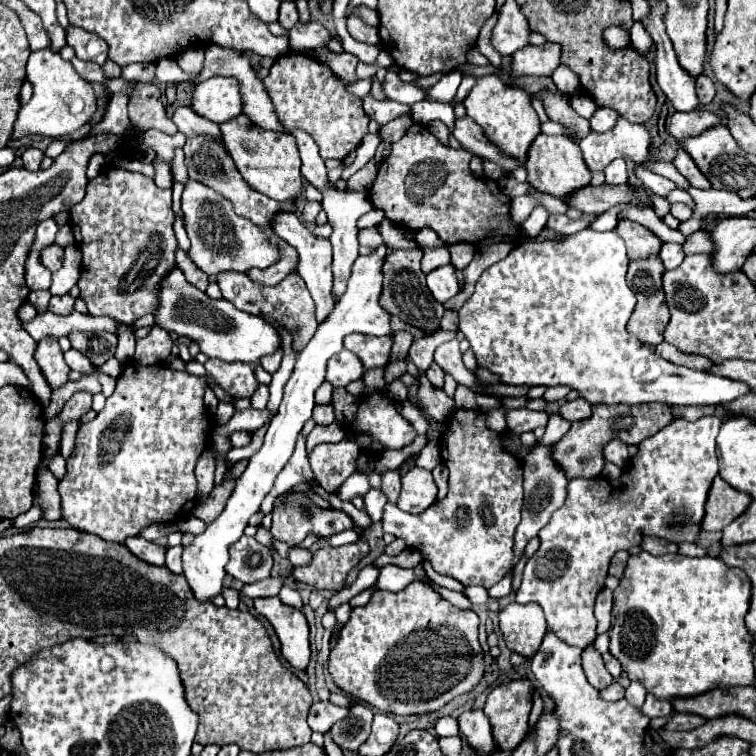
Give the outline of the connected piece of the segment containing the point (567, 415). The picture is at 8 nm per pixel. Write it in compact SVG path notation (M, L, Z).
M580 397L574 399L574 401L566 401L562 403L560 407L560 415L566 419L566 421L578 421L578 419L586 419L592 415L592 405L584 403Z

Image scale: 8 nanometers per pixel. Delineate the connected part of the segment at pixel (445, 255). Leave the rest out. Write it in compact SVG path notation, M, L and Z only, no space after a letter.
M434 247L434 249L424 249L424 257L422 257L422 271L430 273L432 269L440 267L440 265L448 265L450 263L450 251L444 247Z

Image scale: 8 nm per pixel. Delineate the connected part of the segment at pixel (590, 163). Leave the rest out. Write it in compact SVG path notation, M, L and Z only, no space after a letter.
M620 117L616 121L616 125L612 127L612 131L606 133L590 133L580 141L580 149L582 149L582 159L588 167L588 171L604 171L604 167L614 161L616 157L622 159L632 159L636 165L644 163L648 159L648 149L652 147L652 135L648 133L648 129L644 125L638 123L628 123L624 117Z

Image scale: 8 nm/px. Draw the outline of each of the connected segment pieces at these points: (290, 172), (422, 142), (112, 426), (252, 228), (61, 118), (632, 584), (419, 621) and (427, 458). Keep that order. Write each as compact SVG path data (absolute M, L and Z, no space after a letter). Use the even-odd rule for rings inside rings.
M243 113L222 123L220 131L222 131L224 145L228 147L228 153L232 155L238 171L242 173L242 177L250 187L276 201L286 201L290 197L296 199L302 193L300 157L298 157L296 141L292 139L290 133L256 127L256 123L252 123Z
M414 123L408 133L392 145L390 157L380 165L378 177L370 189L370 201L376 209L382 209L384 215L398 223L404 229L422 229L432 227L442 241L448 245L452 243L480 243L488 237L502 237L502 235L518 235L518 225L510 219L510 197L506 197L500 187L492 179L476 179L470 171L470 159L474 155L466 149L452 149L442 145L436 135L432 135L424 125Z
M136 359L124 363L122 373L116 379L116 389L106 399L106 407L96 415L94 421L82 423L78 429L74 455L66 463L68 475L58 485L62 497L62 519L66 519L78 531L94 533L106 541L124 543L128 537L136 537L140 529L154 521L180 521L192 515L192 509L196 505L194 467L202 451L208 449L210 439L206 439L206 435L210 435L212 431L212 415L204 405L208 377L236 399L250 397L258 387L254 365L208 359L204 367L208 375L198 377L186 371L176 371L164 363L140 365L136 363Z
M188 181L182 193L182 211L186 217L186 231L190 237L190 259L204 273L214 275L220 271L248 271L252 267L266 269L276 263L278 249L268 243L266 235L252 221L238 217L232 209L232 203L226 201L220 193L204 187L198 181Z
M50 47L32 51L28 65L26 65L26 77L34 85L32 99L22 105L18 119L14 123L12 139L22 139L30 135L46 135L46 137L64 137L68 133L74 133L80 129L96 111L96 95L88 81L84 81L72 67L70 61L64 61L56 51Z
M646 551L640 555L632 555L628 559L628 567L624 571L624 577L620 579L618 589L614 591L614 609L612 609L612 627L610 627L610 653L622 663L624 673L630 681L640 681L648 693L652 693L656 699L678 699L678 697L694 697L702 695L706 691L712 691L716 687L746 687L754 685L754 637L744 625L744 617L750 609L750 597L752 597L752 585L748 575L742 569L728 567L724 561L714 557L684 557L684 555L662 555L654 557Z
M420 581L410 583L406 589L402 589L402 591L398 591L398 593L392 593L392 591L376 591L374 597L372 597L364 607L354 607L354 609L352 609L348 623L344 625L344 629L342 629L340 635L338 635L338 645L336 645L336 649L332 649L332 653L330 653L328 671L330 671L332 679L334 679L334 683L336 683L344 693L348 693L348 695L352 695L352 697L356 697L356 699L368 703L370 707L374 707L374 709L378 709L378 711L382 711L382 713L398 715L398 717L434 713L434 711L438 711L442 705L446 705L448 701L452 701L454 697L458 697L458 695L462 695L462 693L468 693L468 691L470 691L472 687L476 687L478 681L482 679L482 673L484 673L484 653L482 653L482 647L480 647L480 641L478 641L478 615L476 615L474 611L462 611L462 609L454 607L450 601L442 599L440 593L436 593L430 585L424 585L424 583L420 583ZM426 639L428 639L426 645L430 645L428 653L424 653L424 643L422 643L422 641L426 641ZM406 643L408 643L408 647L412 645L410 651L404 651L404 649L402 649L402 645L406 645Z
M424 447L424 449L420 451L418 461L416 461L418 467L424 467L424 469L428 469L428 471L432 471L438 463L442 463L438 447Z

